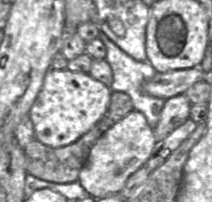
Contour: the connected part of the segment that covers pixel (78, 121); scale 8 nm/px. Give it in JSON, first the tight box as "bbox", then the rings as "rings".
{"bbox":[29,68,112,148],"rings":[[[50,68],[29,112],[36,139],[53,148],[77,141],[102,119],[110,105],[112,92],[89,73]]]}

